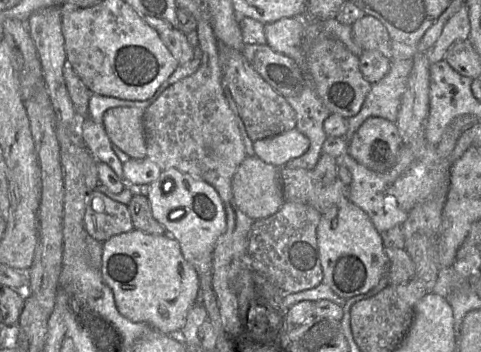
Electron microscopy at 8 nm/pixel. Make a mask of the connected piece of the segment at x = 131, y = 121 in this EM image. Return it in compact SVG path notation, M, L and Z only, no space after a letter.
M115 107L104 114L104 128L112 144L131 159L147 157L143 116L145 110L134 107Z

